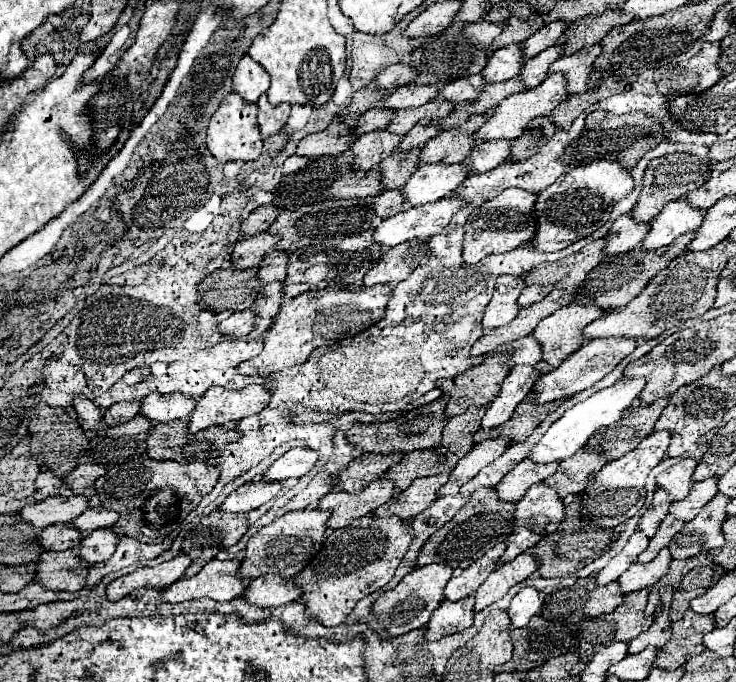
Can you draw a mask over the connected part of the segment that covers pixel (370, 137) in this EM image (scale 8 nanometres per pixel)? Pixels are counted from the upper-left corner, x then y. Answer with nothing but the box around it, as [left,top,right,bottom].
[349,130,403,170]

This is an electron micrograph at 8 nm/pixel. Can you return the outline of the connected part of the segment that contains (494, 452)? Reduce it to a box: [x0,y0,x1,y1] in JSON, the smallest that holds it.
[439,438,511,496]

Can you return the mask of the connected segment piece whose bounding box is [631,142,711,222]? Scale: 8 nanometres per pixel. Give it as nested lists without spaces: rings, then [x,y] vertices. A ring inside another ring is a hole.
[[[663,142],[659,148],[655,148],[651,152],[651,162],[645,168],[645,186],[641,188],[639,202],[631,210],[633,218],[637,218],[639,222],[649,222],[649,218],[657,216],[667,202],[679,200],[691,190],[705,184],[711,178],[711,162],[705,150],[705,146],[689,146],[681,142]]]

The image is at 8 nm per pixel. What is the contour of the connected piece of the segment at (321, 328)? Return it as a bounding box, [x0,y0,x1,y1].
[239,284,393,376]

